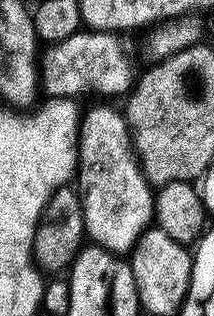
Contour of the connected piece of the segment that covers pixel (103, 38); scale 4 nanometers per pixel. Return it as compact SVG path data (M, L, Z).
M97 30L78 31L69 39L56 42L50 46L49 53L41 61L41 87L50 98L76 98L83 92L89 81L97 80L105 95L124 96L132 90L134 75L125 55L125 51L114 32L99 32Z

